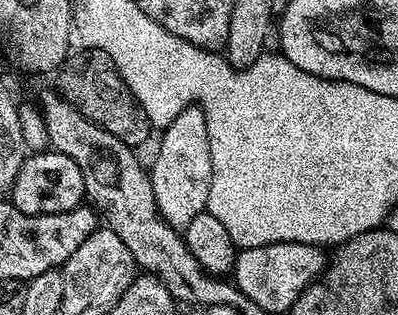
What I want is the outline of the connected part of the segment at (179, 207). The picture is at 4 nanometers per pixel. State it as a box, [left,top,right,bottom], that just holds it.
[149,105,213,229]

